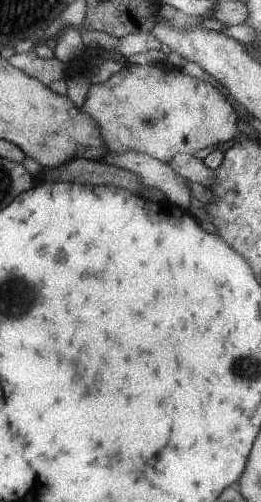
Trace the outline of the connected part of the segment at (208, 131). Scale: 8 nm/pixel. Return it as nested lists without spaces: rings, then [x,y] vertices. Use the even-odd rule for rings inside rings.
[[[128,62],[106,82],[92,83],[81,109],[97,119],[110,153],[144,153],[165,163],[178,153],[193,155],[202,148],[229,142],[238,132],[236,108],[220,89],[209,82],[184,74],[165,62],[151,66]]]

